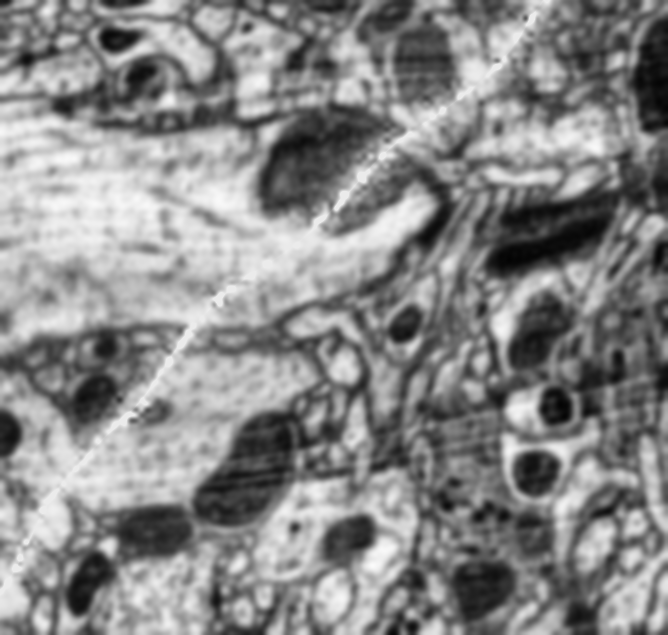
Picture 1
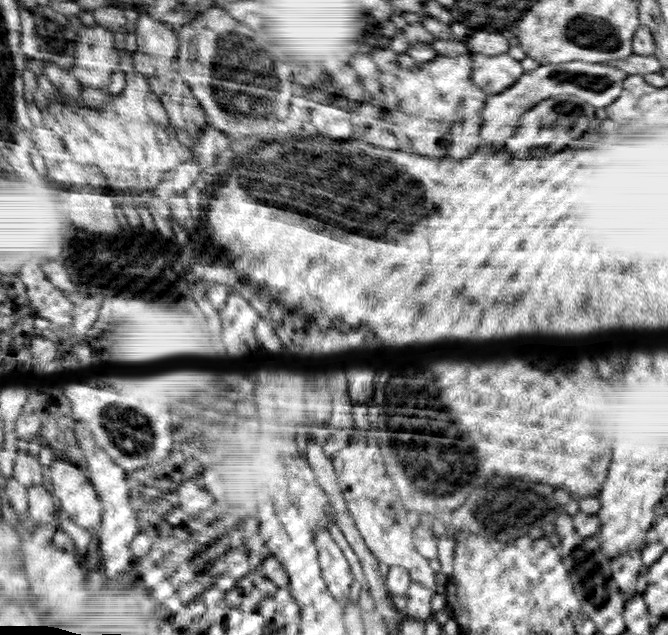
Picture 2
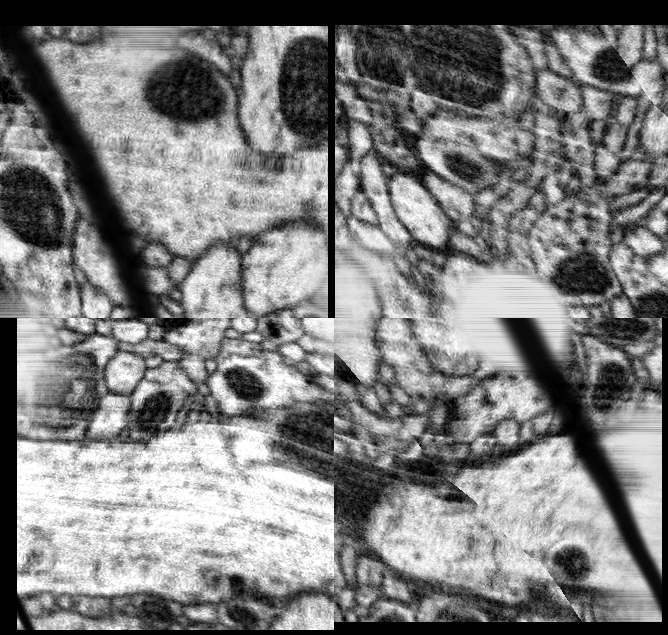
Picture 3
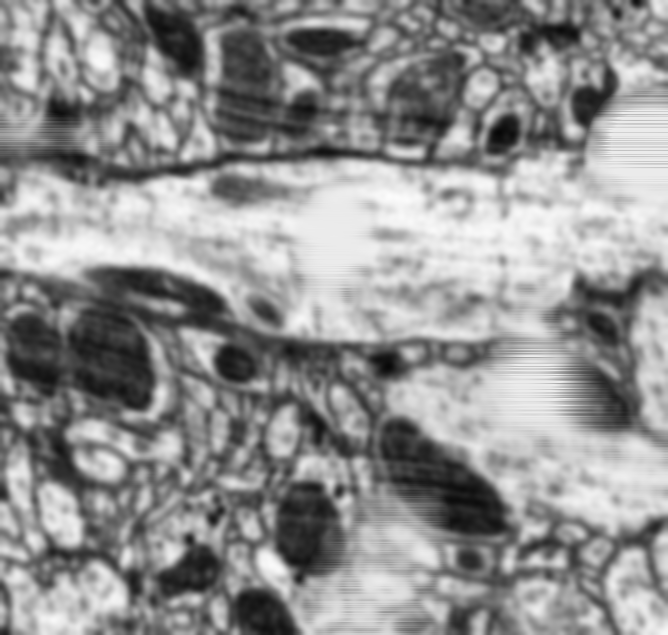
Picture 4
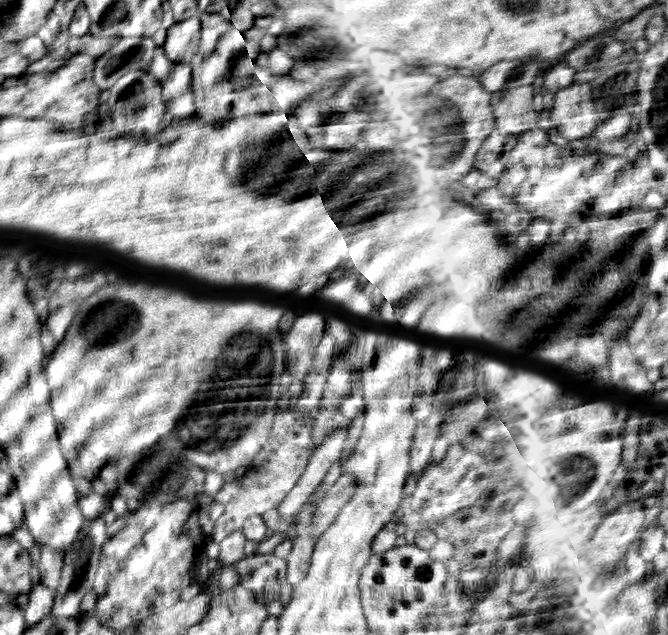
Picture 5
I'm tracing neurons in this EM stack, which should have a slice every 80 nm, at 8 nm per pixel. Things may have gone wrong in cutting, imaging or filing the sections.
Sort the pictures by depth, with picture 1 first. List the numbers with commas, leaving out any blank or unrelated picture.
1, 2, 5, 3, 4

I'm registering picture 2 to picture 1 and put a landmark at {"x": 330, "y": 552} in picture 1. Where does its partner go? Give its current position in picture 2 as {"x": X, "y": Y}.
{"x": 338, "y": 527}

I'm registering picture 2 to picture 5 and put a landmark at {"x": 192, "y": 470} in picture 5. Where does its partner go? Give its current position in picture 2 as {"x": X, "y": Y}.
{"x": 464, "y": 512}

